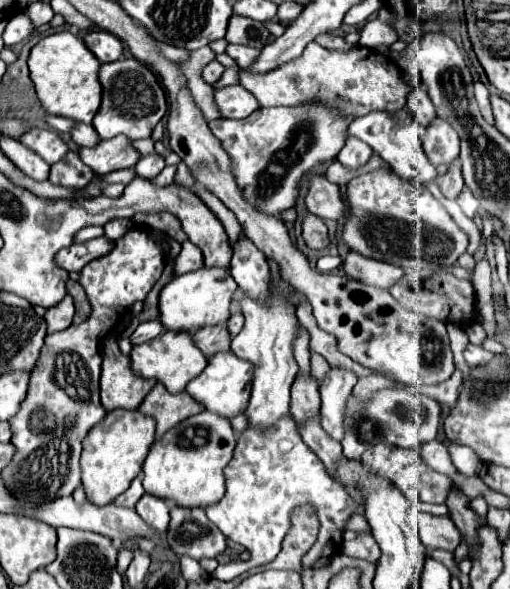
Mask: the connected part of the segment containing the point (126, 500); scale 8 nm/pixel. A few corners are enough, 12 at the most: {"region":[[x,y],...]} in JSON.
{"region":[[140,472],[130,488],[116,498],[120,506],[136,506],[144,496]]}

